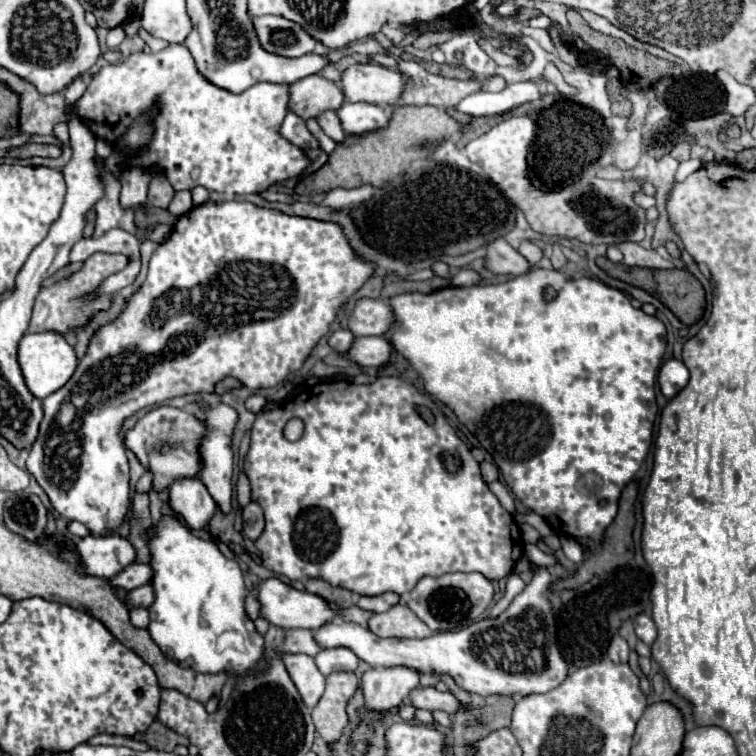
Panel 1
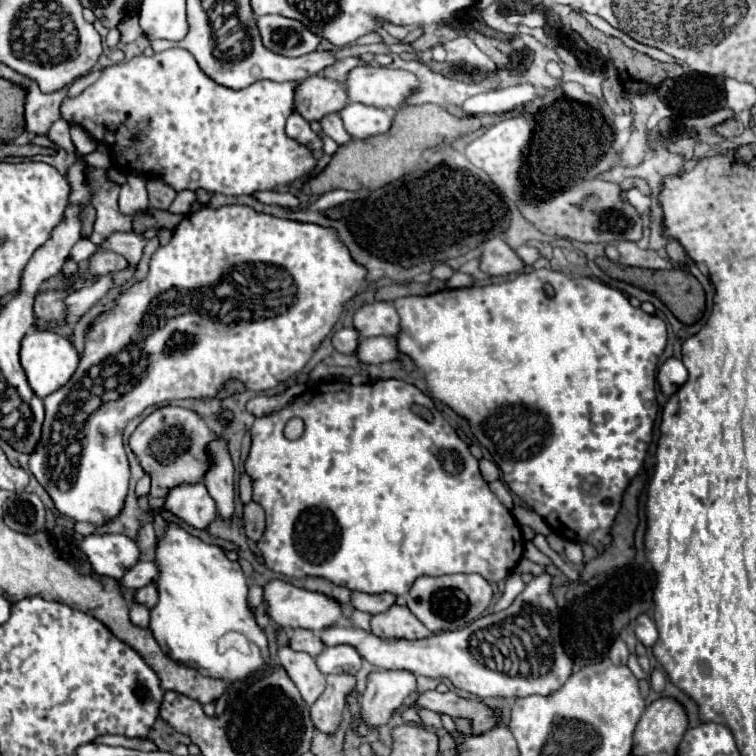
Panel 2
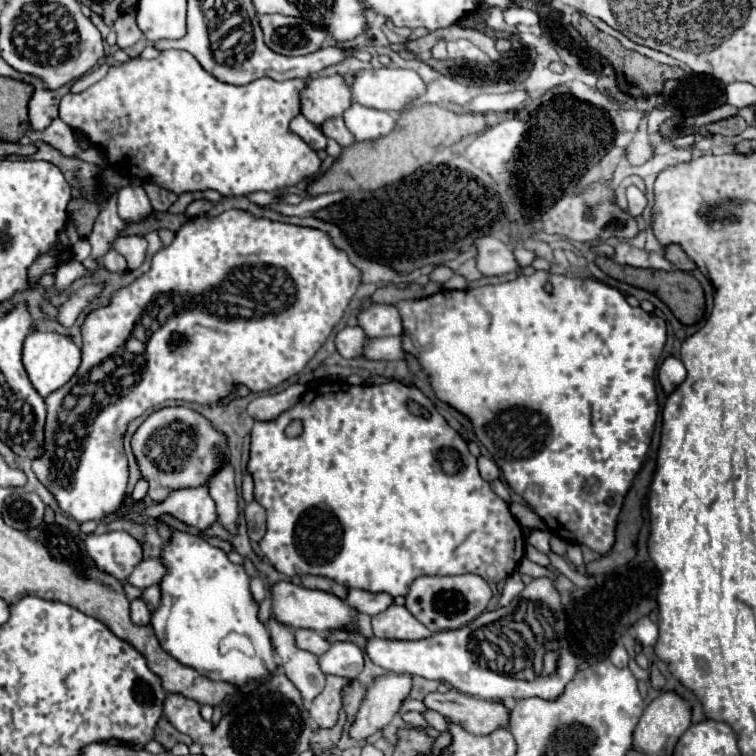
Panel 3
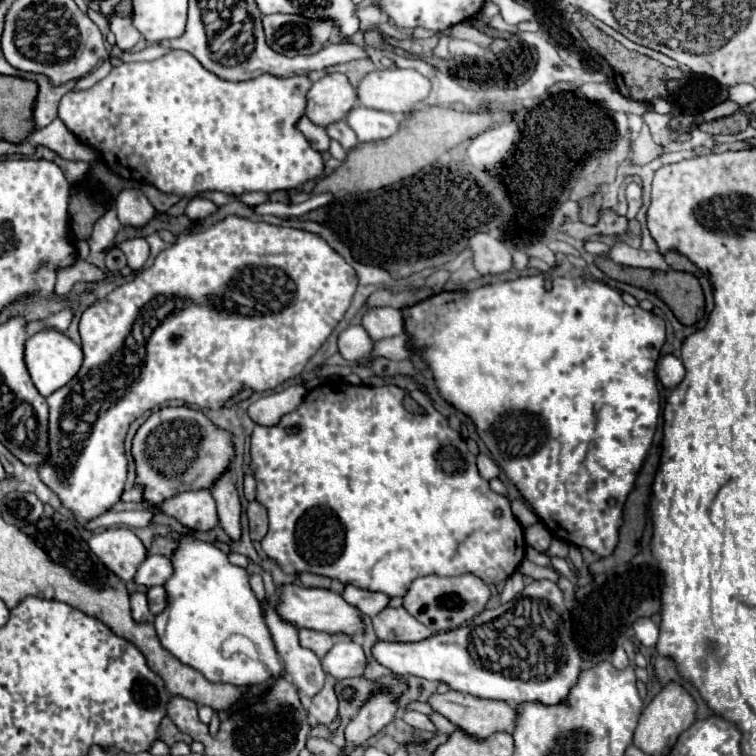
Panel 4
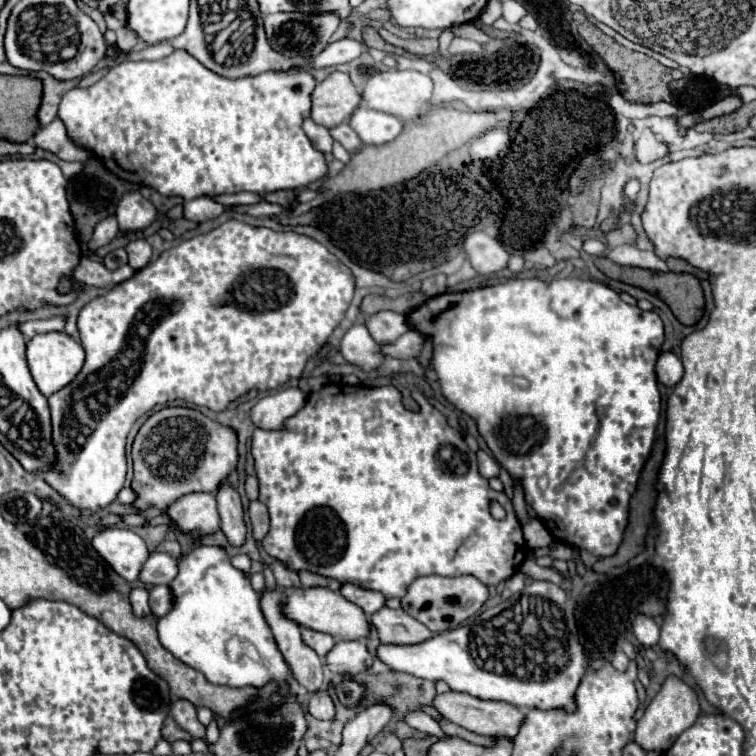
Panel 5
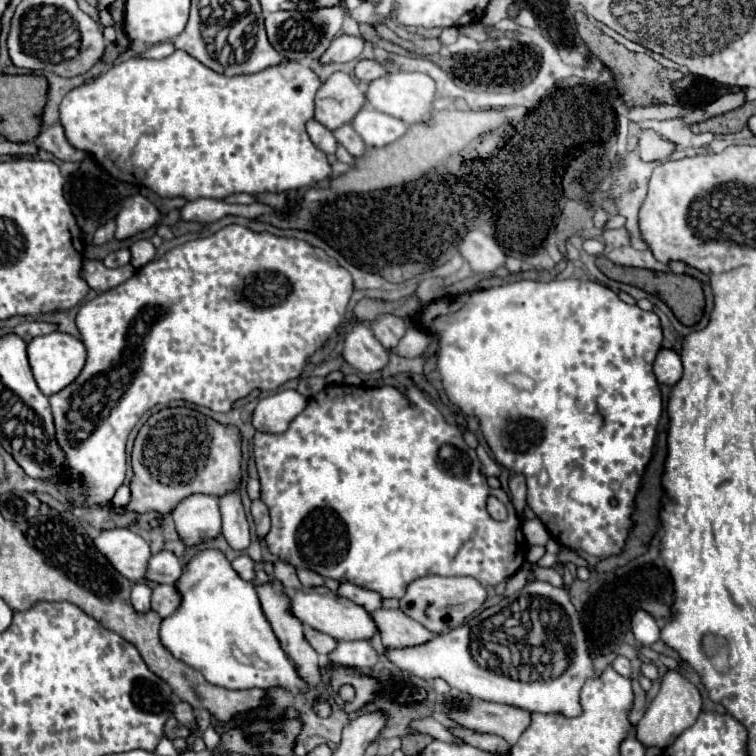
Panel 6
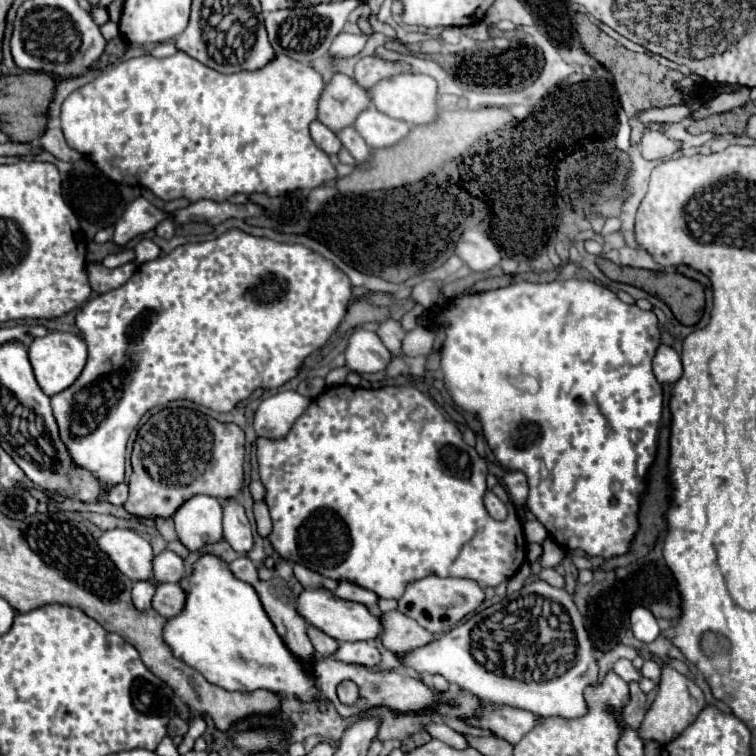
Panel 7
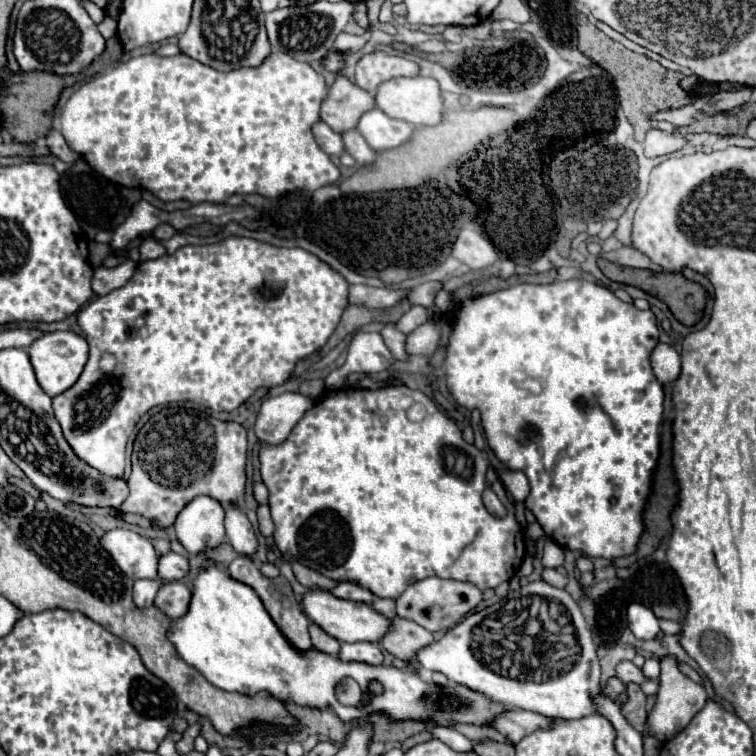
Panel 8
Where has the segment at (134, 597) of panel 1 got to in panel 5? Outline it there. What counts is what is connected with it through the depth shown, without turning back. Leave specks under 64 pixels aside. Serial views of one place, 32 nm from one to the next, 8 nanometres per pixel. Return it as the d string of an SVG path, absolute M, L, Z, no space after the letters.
M152 586L150 588L150 608L156 616L166 616L172 610L172 588Z

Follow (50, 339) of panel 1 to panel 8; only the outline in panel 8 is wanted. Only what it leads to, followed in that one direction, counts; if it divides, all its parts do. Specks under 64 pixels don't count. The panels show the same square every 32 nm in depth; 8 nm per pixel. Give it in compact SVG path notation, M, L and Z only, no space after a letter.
M50 332L50 334L36 338L30 344L28 356L34 366L38 384L44 388L44 392L48 396L58 396L58 394L66 392L68 388L72 388L72 384L82 374L82 368L88 360L88 342L84 340L84 336L80 336L76 332Z

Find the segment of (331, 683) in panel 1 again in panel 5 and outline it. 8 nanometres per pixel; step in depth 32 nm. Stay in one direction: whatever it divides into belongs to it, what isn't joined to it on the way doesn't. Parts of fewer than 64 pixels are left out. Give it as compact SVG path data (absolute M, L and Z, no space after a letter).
M326 690L318 692L312 700L310 700L310 714L314 718L320 718L320 720L328 720L334 716L334 702L330 698L330 694Z

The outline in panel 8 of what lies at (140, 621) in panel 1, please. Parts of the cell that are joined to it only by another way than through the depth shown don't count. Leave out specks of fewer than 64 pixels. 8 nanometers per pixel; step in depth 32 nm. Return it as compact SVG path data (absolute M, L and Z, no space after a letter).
M152 578L152 580L134 580L134 602L140 608L152 606L156 592L160 590L160 584L164 584L160 578Z

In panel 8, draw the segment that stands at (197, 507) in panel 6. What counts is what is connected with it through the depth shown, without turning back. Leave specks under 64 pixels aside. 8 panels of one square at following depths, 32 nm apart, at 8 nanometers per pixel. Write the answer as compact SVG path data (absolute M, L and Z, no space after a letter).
M208 496L194 498L176 518L176 538L190 556L216 548L224 540L222 504Z

